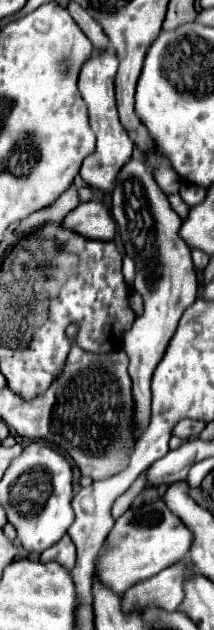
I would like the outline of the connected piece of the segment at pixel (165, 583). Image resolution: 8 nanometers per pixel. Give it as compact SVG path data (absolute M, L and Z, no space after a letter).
M182 560L160 574L142 580L128 588L122 598L124 608L144 608L146 604L154 604L168 612L176 610L184 600L184 584L188 576L194 572L194 564L190 560Z

